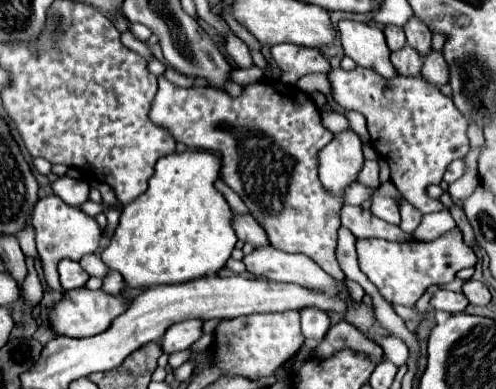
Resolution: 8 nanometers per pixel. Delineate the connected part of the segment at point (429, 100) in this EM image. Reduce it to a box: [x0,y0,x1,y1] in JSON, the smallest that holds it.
[327,67,469,213]

